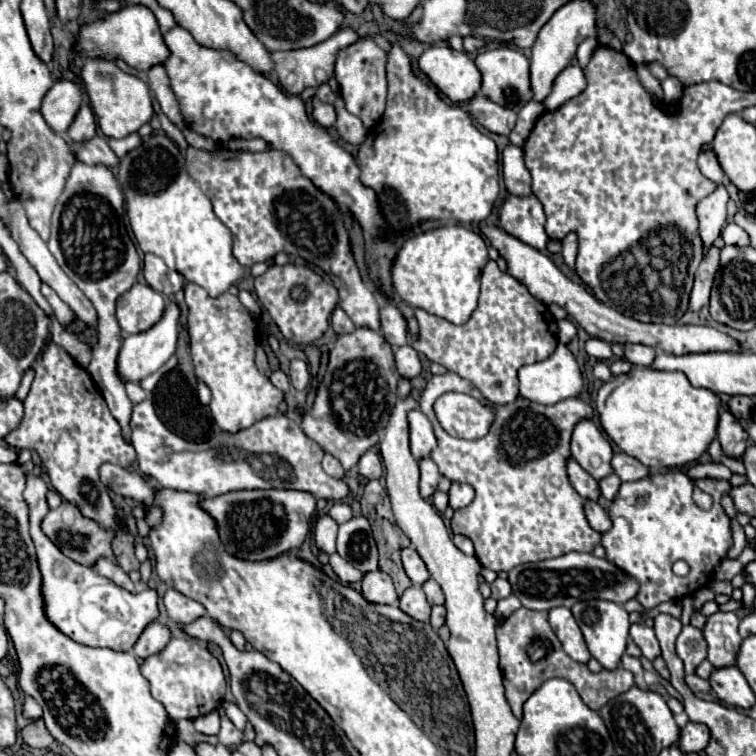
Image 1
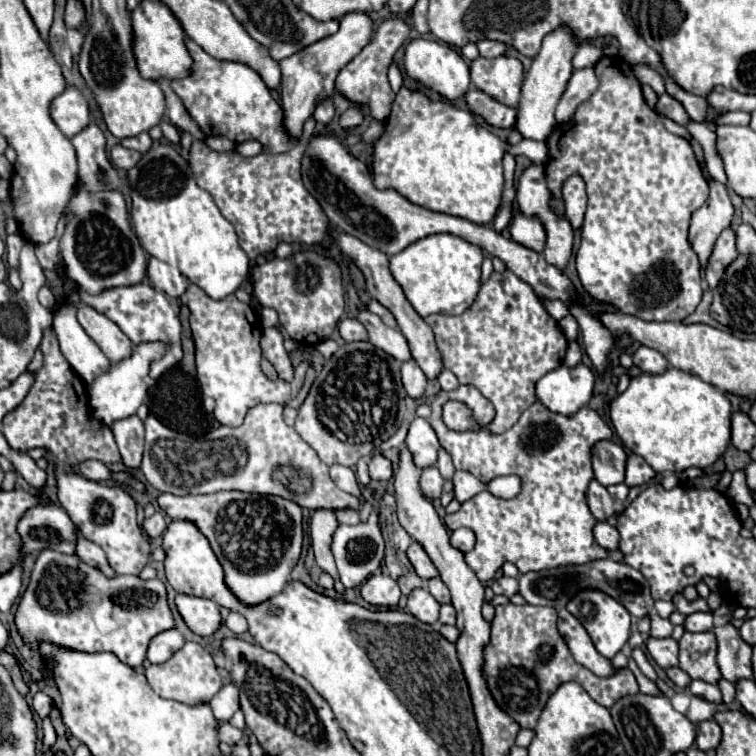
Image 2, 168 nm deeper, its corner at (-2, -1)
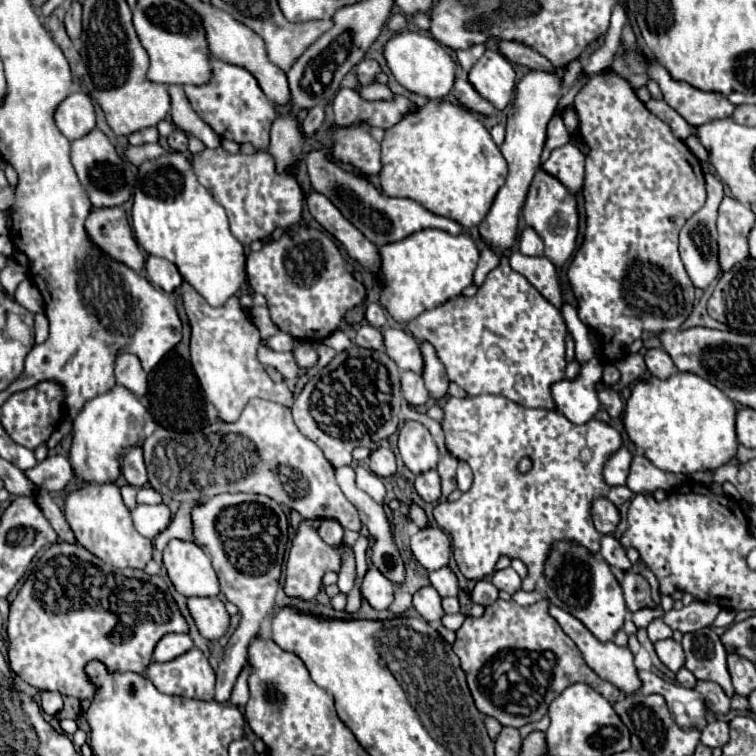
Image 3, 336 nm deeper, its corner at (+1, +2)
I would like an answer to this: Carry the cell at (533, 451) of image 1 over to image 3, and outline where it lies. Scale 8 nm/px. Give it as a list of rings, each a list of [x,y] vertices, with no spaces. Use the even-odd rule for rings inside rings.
[[[449,396],[443,404],[443,420],[441,428],[447,436],[447,450],[457,458],[471,466],[473,470],[473,486],[457,500],[457,502],[439,502],[433,510],[433,516],[445,532],[451,536],[453,544],[453,558],[463,572],[465,578],[481,580],[483,576],[491,574],[495,562],[501,556],[519,558],[527,566],[527,576],[523,578],[523,590],[531,592],[535,582],[543,576],[543,568],[547,556],[553,550],[553,544],[559,540],[571,540],[587,548],[591,554],[599,552],[601,534],[595,530],[591,520],[591,502],[595,498],[607,496],[609,486],[603,480],[603,464],[611,452],[619,450],[621,434],[611,428],[609,424],[593,418],[587,424],[573,424],[557,410],[543,410],[543,408],[523,408],[503,396],[465,396],[455,398]],[[591,448],[593,460],[583,464],[579,462],[579,450]],[[529,456],[533,468],[527,474],[517,472],[517,462]]]

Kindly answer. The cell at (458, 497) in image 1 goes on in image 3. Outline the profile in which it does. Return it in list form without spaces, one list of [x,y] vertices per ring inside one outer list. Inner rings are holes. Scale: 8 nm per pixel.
[[[459,462],[459,468],[457,468],[457,488],[461,492],[467,492],[473,484],[473,474],[471,474],[471,468],[469,464],[465,462]]]

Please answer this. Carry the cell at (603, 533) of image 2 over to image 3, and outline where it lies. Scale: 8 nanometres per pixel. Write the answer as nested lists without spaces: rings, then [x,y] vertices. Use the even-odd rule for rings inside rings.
[[[601,536],[601,550],[599,554],[609,562],[609,566],[617,568],[617,570],[629,570],[631,562],[625,556],[625,548],[619,544],[619,540],[615,536]]]

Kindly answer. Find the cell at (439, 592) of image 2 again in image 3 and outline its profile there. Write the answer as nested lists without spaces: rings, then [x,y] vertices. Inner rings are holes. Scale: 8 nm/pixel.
[[[439,568],[435,572],[429,572],[429,580],[431,580],[431,586],[439,592],[441,598],[457,596],[457,592],[459,592],[457,578],[449,568]]]

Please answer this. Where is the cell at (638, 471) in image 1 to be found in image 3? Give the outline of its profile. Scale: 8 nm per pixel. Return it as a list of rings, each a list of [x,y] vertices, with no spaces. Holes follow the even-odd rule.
[[[635,454],[631,462],[631,470],[627,476],[627,488],[635,494],[639,492],[653,492],[657,488],[663,488],[667,492],[677,490],[683,484],[685,476],[683,474],[673,474],[673,472],[663,472],[657,466],[653,466],[645,456]]]

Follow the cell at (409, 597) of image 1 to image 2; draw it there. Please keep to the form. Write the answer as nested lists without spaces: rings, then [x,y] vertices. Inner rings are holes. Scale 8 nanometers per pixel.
[[[426,587],[414,589],[408,597],[408,607],[406,607],[414,617],[418,617],[422,623],[436,623],[438,621],[438,609],[440,603],[430,595]]]

